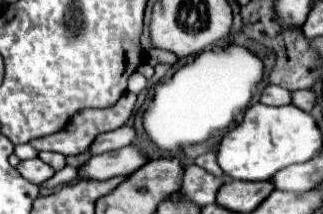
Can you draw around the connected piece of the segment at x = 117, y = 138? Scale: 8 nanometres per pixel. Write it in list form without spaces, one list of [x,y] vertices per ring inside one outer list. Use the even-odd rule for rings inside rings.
[[[123,125],[115,131],[109,131],[109,133],[101,133],[95,143],[91,145],[91,155],[99,155],[99,153],[105,153],[105,151],[115,151],[115,149],[121,149],[121,147],[127,147],[135,141],[135,129],[131,125]]]

